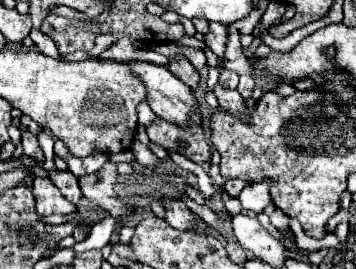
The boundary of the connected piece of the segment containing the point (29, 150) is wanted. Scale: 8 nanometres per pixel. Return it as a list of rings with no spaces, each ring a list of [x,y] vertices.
[[[25,129],[21,133],[21,145],[23,145],[23,153],[25,155],[29,155],[29,157],[33,157],[37,161],[43,161],[43,151],[39,147],[39,141],[37,141],[37,137],[29,129]]]

